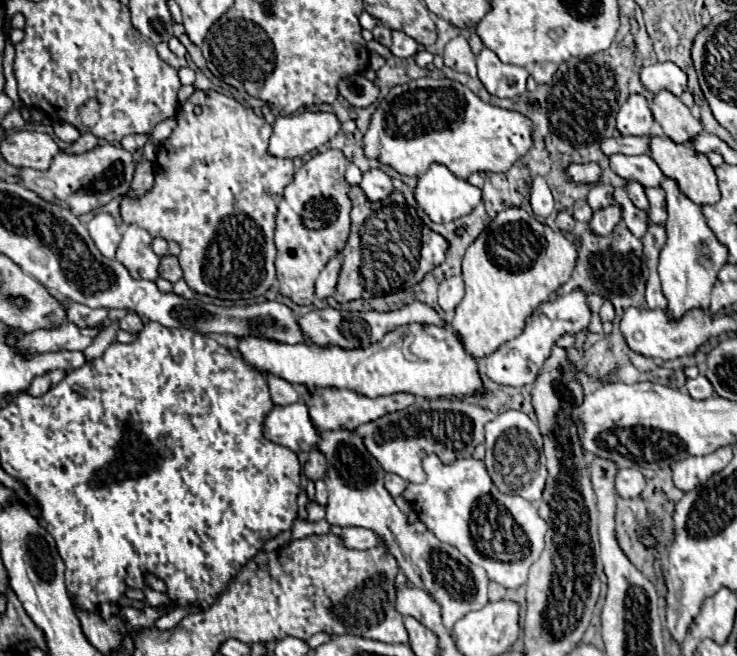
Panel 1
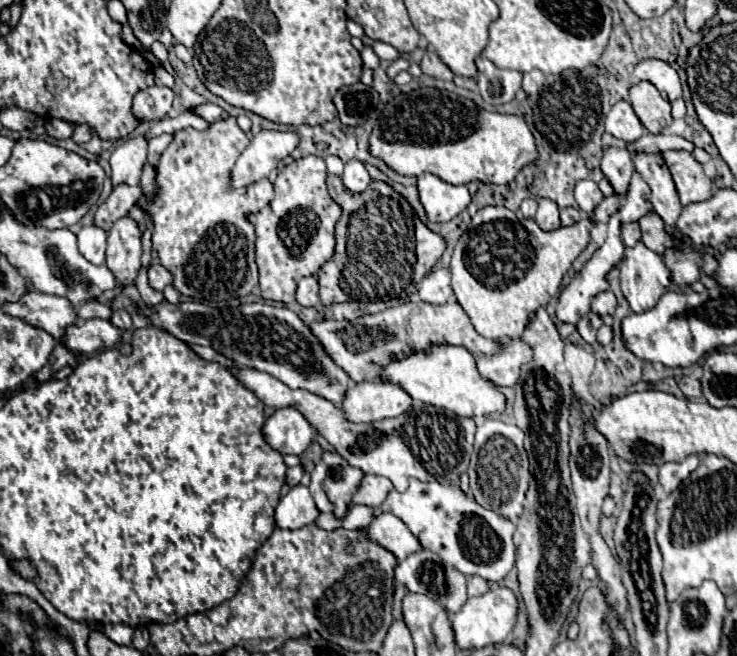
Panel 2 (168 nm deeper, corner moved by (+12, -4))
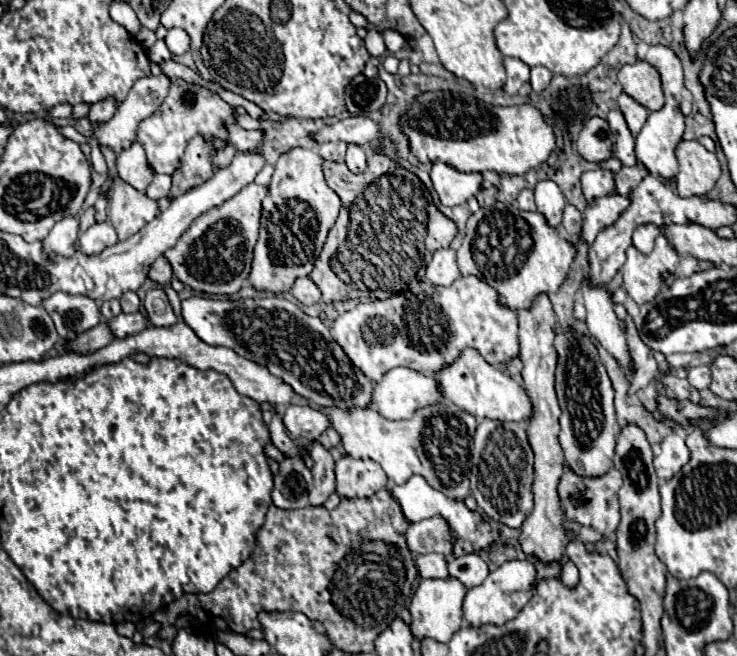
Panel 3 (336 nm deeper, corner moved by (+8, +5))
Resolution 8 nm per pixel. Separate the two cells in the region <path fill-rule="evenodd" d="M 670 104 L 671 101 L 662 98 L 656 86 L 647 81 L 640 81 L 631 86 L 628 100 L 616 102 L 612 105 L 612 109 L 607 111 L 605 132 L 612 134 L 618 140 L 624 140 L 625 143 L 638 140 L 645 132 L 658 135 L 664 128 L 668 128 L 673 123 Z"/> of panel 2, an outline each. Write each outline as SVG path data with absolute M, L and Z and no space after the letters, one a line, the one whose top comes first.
M640 81L631 86L628 101L647 133L658 135L673 123L671 101L662 98L650 82Z
M620 100L612 105L612 109L607 111L605 117L605 132L612 134L618 140L624 140L625 143L634 142L645 134L645 128L642 126L638 116L628 100Z

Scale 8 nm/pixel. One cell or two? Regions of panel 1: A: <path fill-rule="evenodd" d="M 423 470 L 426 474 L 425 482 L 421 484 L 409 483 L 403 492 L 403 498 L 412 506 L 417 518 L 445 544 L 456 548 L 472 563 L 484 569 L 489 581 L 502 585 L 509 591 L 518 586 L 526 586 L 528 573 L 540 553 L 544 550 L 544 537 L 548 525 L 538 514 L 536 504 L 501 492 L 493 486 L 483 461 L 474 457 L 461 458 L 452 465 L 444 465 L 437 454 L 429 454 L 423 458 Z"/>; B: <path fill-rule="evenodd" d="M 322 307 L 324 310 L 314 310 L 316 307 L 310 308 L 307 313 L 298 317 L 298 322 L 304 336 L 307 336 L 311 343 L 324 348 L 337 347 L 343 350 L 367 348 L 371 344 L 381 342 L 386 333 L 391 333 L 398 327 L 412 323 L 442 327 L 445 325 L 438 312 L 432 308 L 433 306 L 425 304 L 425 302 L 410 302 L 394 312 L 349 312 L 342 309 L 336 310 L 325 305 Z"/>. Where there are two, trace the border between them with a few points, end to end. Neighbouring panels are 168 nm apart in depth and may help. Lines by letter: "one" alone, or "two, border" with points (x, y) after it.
A: one
B: one

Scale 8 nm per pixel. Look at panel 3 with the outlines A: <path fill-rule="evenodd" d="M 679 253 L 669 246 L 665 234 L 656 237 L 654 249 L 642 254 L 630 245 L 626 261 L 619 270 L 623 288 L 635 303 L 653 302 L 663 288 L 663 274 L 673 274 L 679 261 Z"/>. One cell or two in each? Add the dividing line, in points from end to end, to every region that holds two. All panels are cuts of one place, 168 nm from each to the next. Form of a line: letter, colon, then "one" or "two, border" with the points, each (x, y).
A: one

